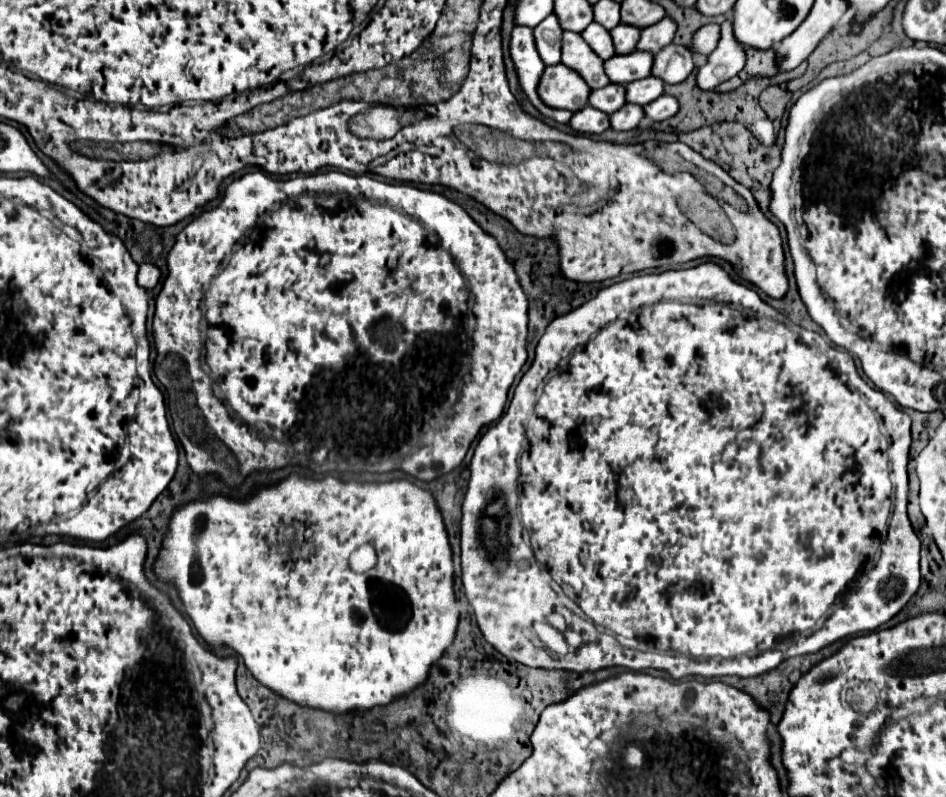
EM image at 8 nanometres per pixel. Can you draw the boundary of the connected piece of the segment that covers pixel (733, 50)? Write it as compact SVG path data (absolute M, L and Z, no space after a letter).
M732 20L722 22L720 34L722 38L718 48L708 56L708 62L696 74L696 80L704 90L714 90L720 82L736 76L746 64L746 46L736 40Z

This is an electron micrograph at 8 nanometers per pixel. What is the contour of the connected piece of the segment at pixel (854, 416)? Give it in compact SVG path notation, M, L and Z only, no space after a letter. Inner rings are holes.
M716 262L698 264L698 266L686 268L686 270L666 270L666 272L640 274L640 276L616 282L616 284L612 284L608 288L602 288L592 300L588 300L580 308L552 320L548 324L544 336L540 338L538 346L536 346L536 358L534 358L530 370L522 376L522 380L518 382L516 390L514 390L514 398L512 398L508 410L480 438L480 442L476 446L476 452L474 452L474 458L472 458L472 464L470 464L470 482L468 482L468 492L466 492L466 498L464 498L464 504L462 504L462 534L460 534L460 540L462 540L462 582L464 582L464 592L468 596L468 602L474 608L474 614L476 614L476 620L478 620L478 626L480 626L484 638L498 652L502 652L506 658L522 662L522 664L532 666L532 668L548 668L548 670L550 668L562 668L562 670L574 670L574 672L586 672L586 670L594 672L594 670L600 670L600 668L606 668L606 666L624 666L624 668L636 670L636 672L646 670L646 668L656 668L656 670L670 672L670 676L676 678L676 680L684 678L684 676L704 676L704 678L732 676L732 674L736 674L736 676L758 676L760 672L768 672L768 670L776 668L786 658L818 652L818 650L822 650L822 648L826 648L826 646L830 646L830 644L834 644L838 640L844 640L844 638L848 638L852 634L858 634L858 632L872 632L878 626L882 626L884 622L888 622L892 616L896 616L906 606L906 602L916 594L916 590L920 586L920 566L918 566L920 540L918 540L918 536L916 536L916 532L914 532L914 528L912 528L912 524L908 520L908 514L906 514L906 502L908 502L906 500L908 498L906 464L908 464L908 448L910 448L910 434L908 432L910 432L912 420L910 420L910 416L906 412L896 408L896 403L888 394L870 388L860 378L860 374L856 372L854 360L850 360L850 358L852 356L848 352L836 350L835 347L830 346L822 334L807 330L793 323L784 314L776 312L752 288L734 282L728 276L728 272L722 266L718 266ZM544 570L564 588L564 592L570 598L576 600L576 604L584 610L584 614L594 624L600 624L600 626L604 626L604 628L608 628L608 630L612 630L616 634L622 634L622 636L630 636L630 638L638 638L638 640L652 640L654 646L660 648L660 652L672 652L672 654L632 650L632 648L622 646L616 638L612 638L608 634L600 634L598 630L594 634L594 628L588 630L588 626L586 626L588 636L582 638L582 644L578 648L574 648L574 650L570 648L568 654L556 654L554 656L546 646L542 646L536 640L532 624L538 622L538 620L546 620L546 616L550 616L552 612L560 612L566 618L570 616L568 620L572 620L574 614L564 604L558 602L558 594L554 594L550 582L544 576Z

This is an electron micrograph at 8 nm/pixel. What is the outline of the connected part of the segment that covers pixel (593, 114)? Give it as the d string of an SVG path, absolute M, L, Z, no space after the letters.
M586 106L580 112L574 112L570 126L582 134L600 134L610 126L610 116L598 108Z

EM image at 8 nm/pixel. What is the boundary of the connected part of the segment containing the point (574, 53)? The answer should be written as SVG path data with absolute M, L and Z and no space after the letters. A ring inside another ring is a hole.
M564 32L562 62L570 68L576 68L576 72L584 76L592 90L610 84L610 78L604 72L604 60L596 56L596 52L586 44L580 32Z

